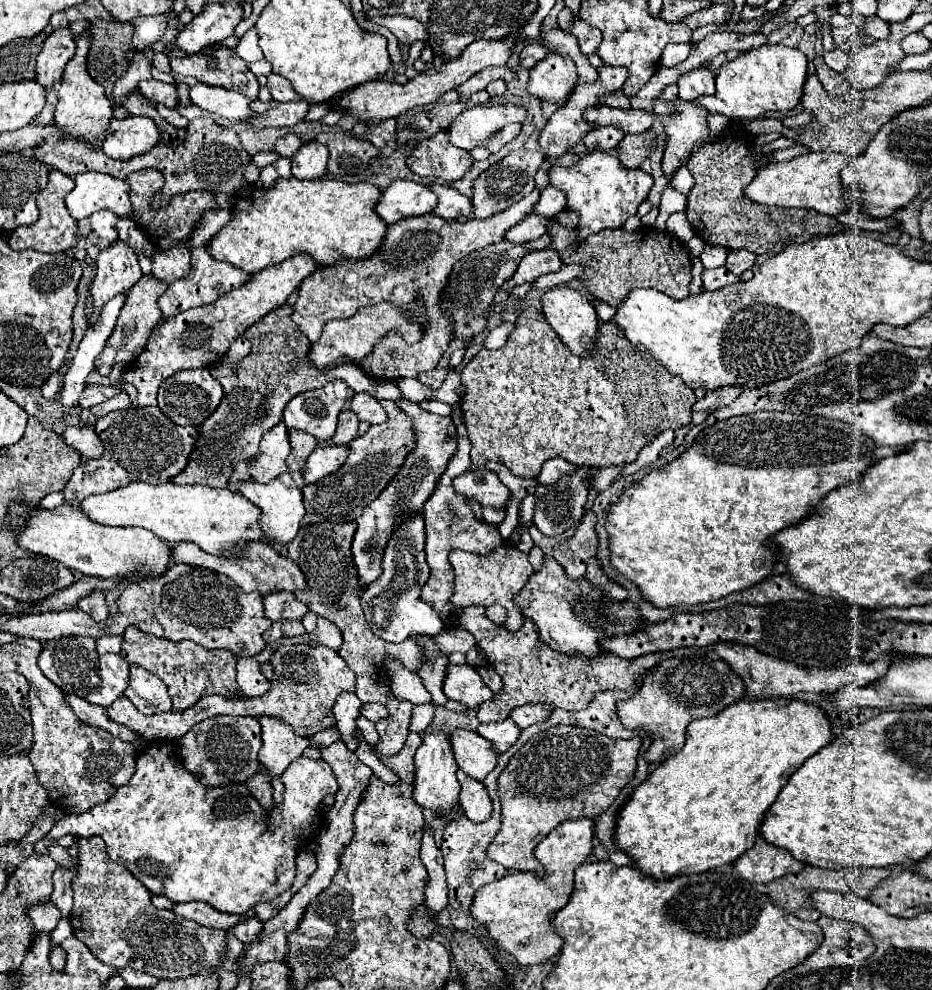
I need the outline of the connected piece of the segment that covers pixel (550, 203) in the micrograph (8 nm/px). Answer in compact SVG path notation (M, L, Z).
M548 186L546 190L542 190L538 204L532 208L532 214L544 216L544 218L554 218L564 208L566 208L566 196L560 190L554 190L552 186Z

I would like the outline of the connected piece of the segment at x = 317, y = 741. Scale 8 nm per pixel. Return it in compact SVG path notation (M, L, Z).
M336 727L318 732L309 736L311 746L315 748L323 748L341 740L341 734Z

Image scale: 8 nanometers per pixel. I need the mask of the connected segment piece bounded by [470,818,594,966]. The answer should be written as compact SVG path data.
M590 818L562 822L534 848L534 858L544 864L544 878L538 880L534 878L534 874L516 872L482 886L474 894L470 916L478 924L482 924L496 940L498 948L512 954L518 964L542 964L560 952L562 938L554 934L550 926L550 916L568 902L572 892L574 868L580 866L592 852L592 826L594 822Z

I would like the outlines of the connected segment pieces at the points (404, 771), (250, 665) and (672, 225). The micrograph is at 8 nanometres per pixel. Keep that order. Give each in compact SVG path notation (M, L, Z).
M410 732L408 734L408 738L406 738L406 744L404 744L404 748L398 752L398 754L394 754L394 756L380 756L380 760L392 770L392 772L396 772L400 778L404 778L404 780L408 780L408 778L414 778L414 762L412 762L412 758L414 758L414 752L416 752L416 748L420 746L420 742L422 742L422 738L418 736L418 734L414 734L414 732Z
M238 658L236 662L236 682L238 690L236 694L252 698L252 696L262 696L270 686L268 680L260 672L260 662L252 658Z
M674 212L670 214L668 222L666 222L666 230L670 234L674 234L678 240L682 242L690 242L694 238L694 230L690 226L690 222L686 220L686 214L684 212Z

